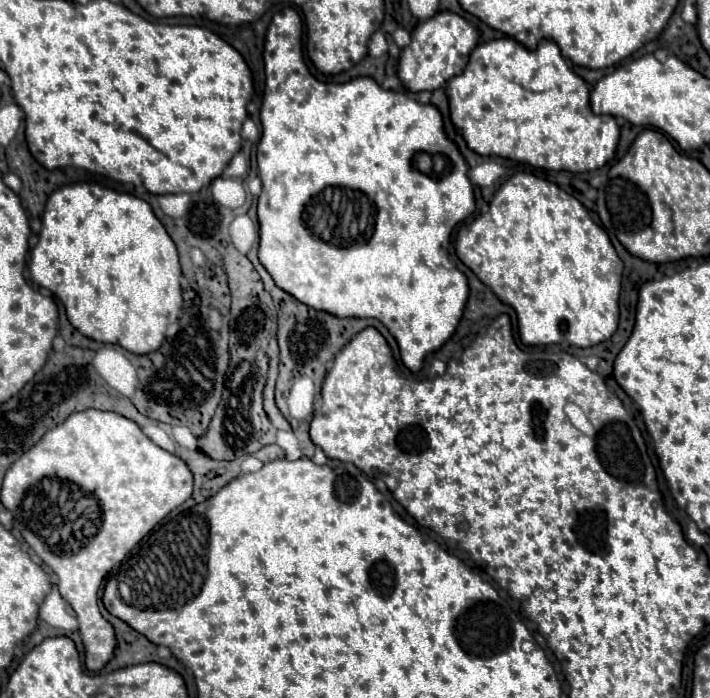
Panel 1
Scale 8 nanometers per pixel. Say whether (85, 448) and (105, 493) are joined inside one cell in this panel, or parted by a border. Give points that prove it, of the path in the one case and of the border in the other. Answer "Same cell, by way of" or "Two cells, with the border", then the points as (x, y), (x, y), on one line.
Same cell, by way of (98, 472)

